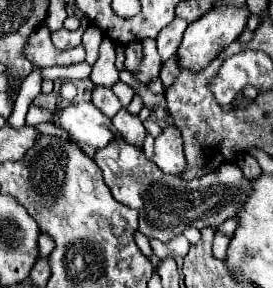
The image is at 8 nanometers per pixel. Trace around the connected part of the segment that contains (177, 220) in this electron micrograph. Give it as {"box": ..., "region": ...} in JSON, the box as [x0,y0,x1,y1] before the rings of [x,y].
{"box":[95,143,253,243],"region":[[[109,143],[109,147],[97,151],[95,163],[103,171],[103,179],[113,197],[119,203],[139,211],[139,231],[163,243],[179,235],[187,225],[199,225],[199,229],[217,229],[225,219],[231,219],[239,213],[253,191],[251,183],[243,177],[235,163],[225,163],[225,167],[219,167],[197,181],[183,181],[181,177],[165,175],[153,161],[145,157],[139,147],[129,143]]]}

